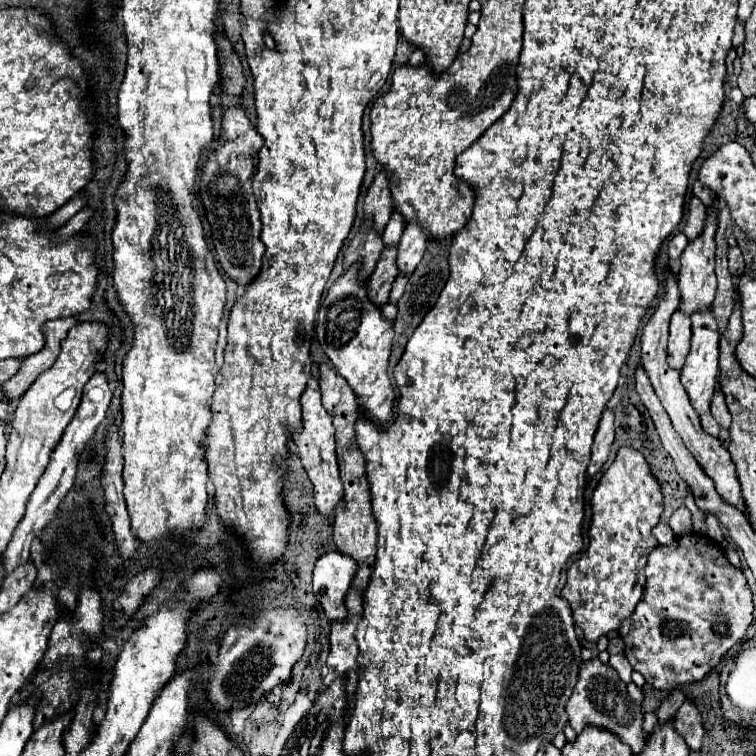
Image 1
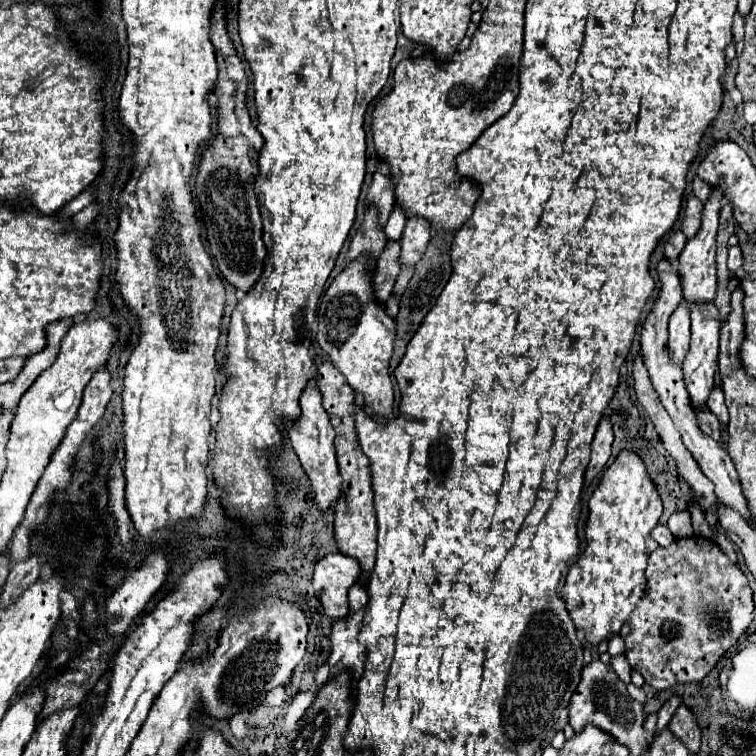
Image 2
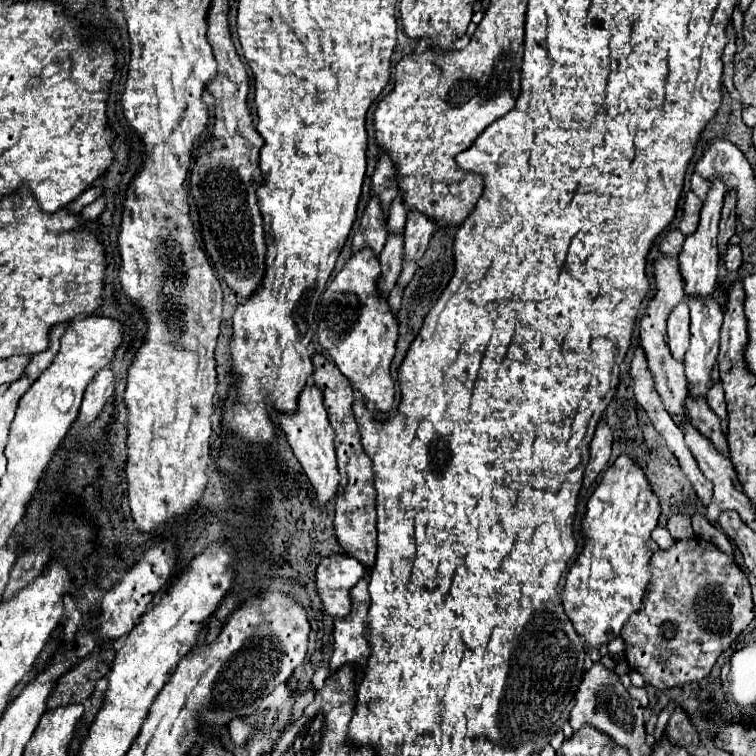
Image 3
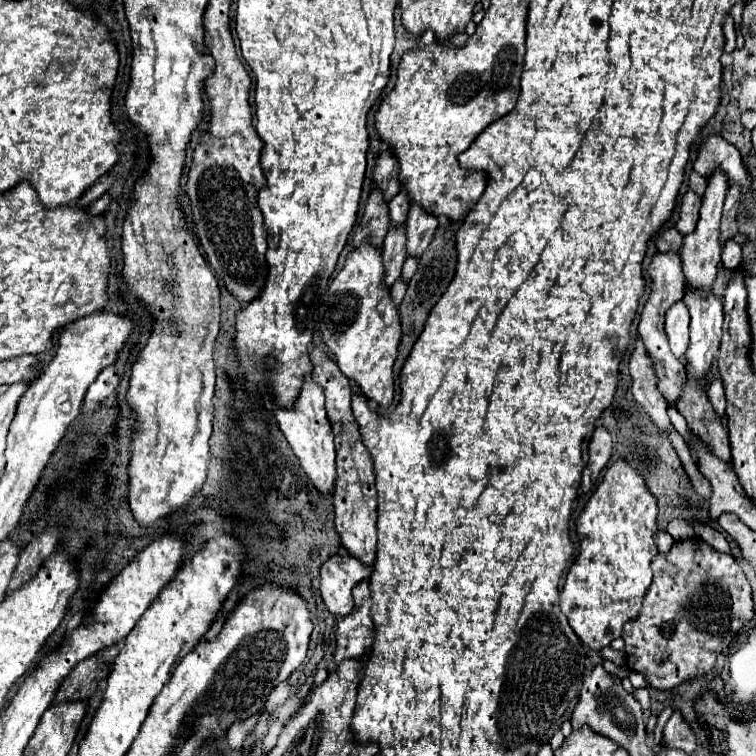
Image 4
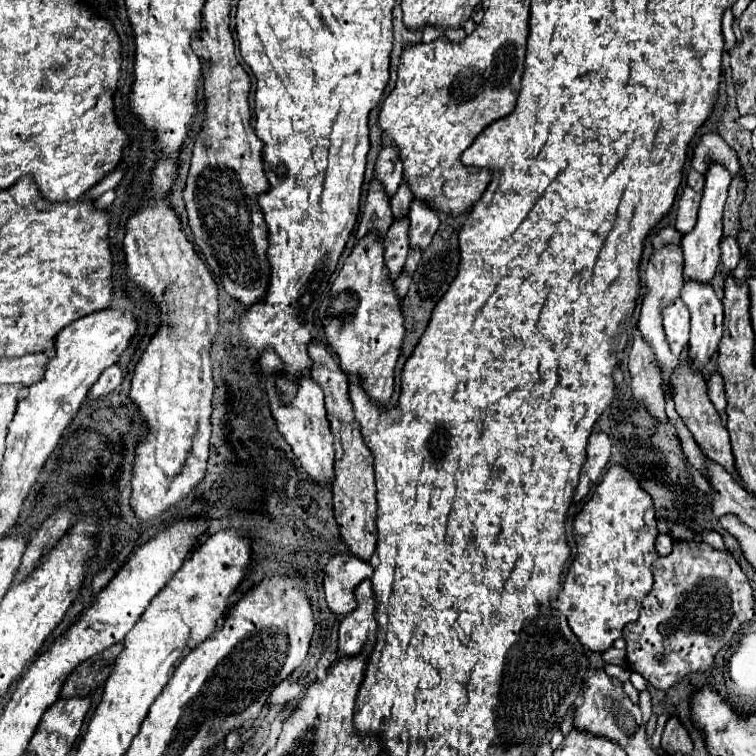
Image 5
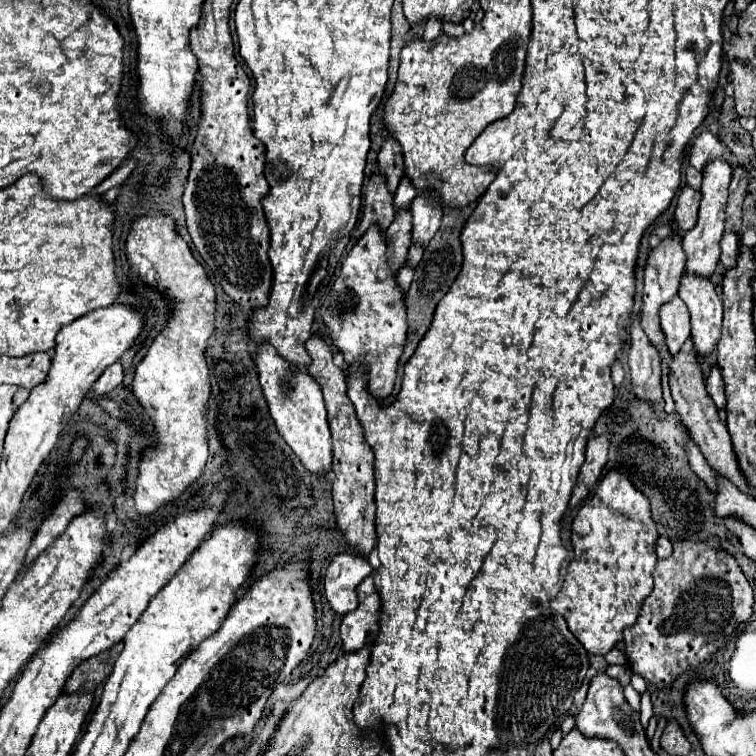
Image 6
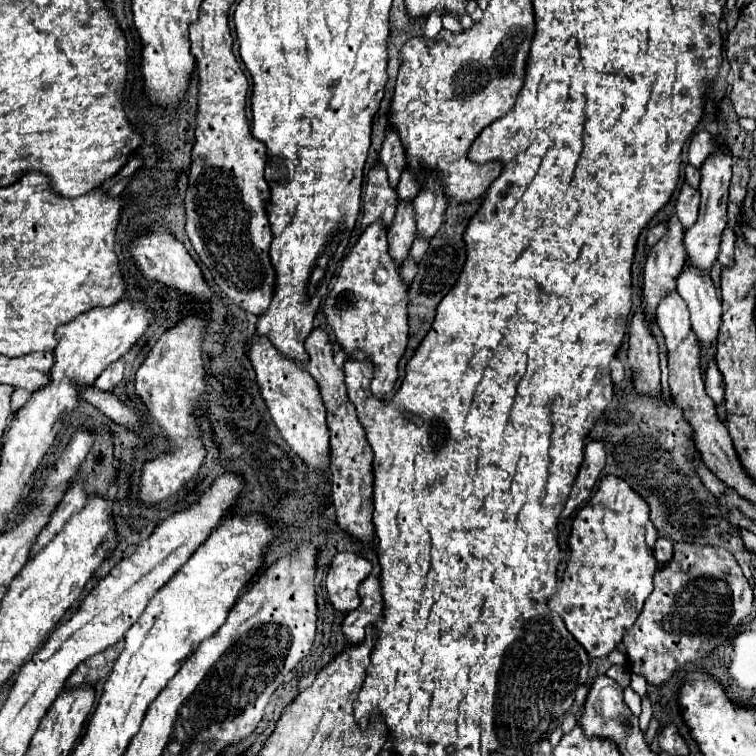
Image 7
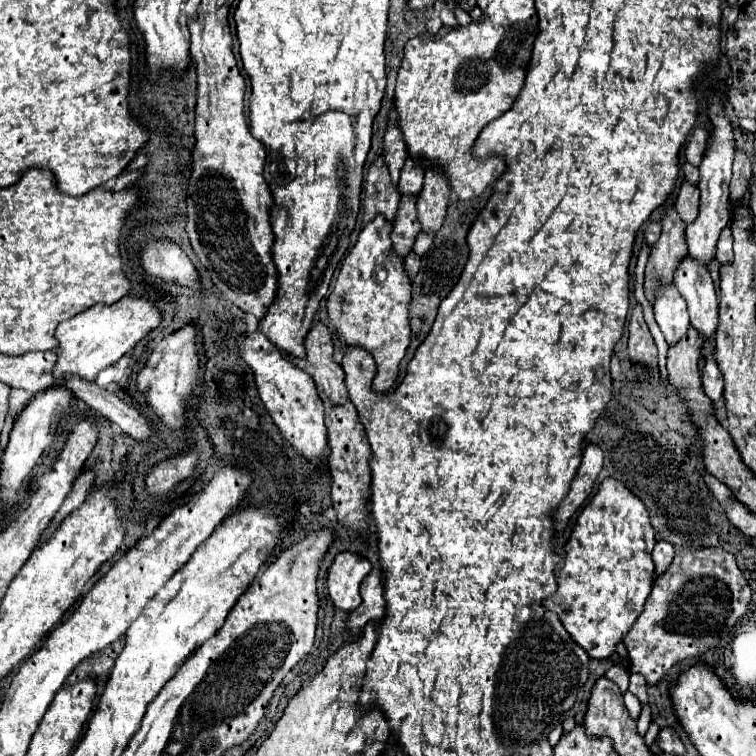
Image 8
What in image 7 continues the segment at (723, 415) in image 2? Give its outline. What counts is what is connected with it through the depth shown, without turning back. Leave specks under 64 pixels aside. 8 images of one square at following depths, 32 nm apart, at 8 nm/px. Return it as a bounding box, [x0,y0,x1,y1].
[704,362,724,406]

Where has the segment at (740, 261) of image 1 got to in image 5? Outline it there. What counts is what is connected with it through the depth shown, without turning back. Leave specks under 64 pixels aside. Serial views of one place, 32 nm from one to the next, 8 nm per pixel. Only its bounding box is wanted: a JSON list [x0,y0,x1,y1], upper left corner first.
[722,238,742,270]

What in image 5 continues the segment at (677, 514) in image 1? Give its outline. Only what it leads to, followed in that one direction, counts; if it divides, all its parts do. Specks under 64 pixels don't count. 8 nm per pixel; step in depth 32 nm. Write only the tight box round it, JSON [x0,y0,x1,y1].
[671,524,694,540]

